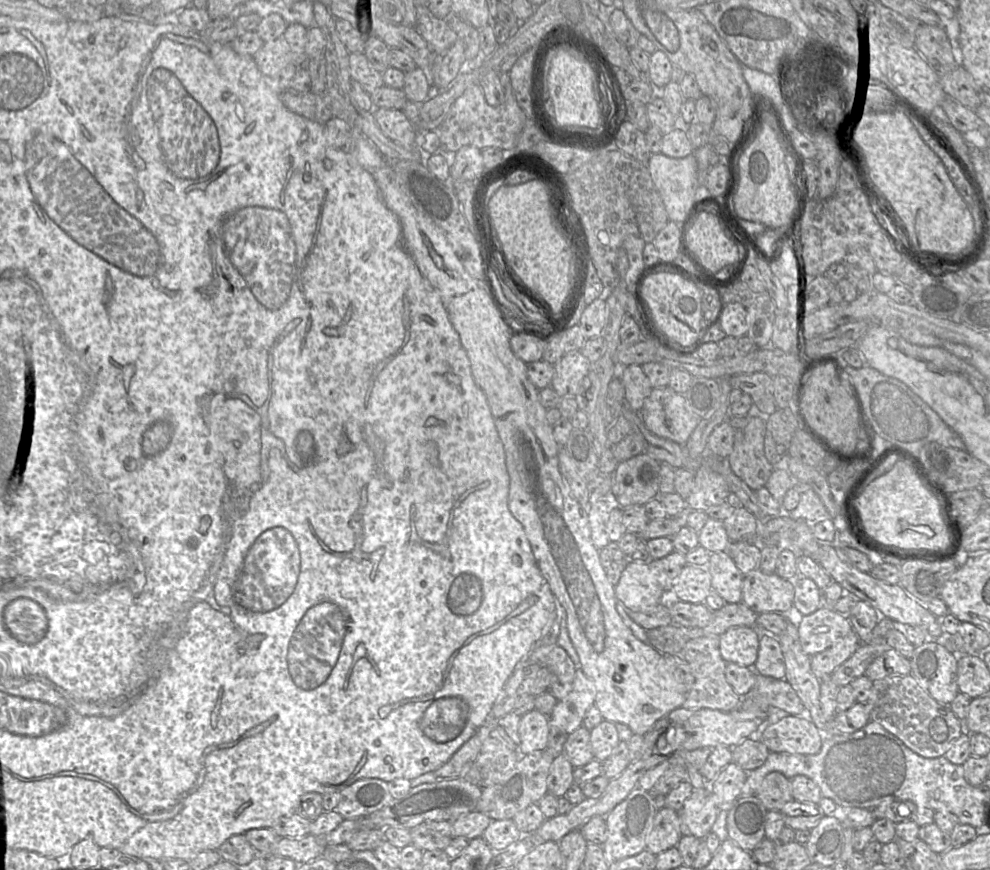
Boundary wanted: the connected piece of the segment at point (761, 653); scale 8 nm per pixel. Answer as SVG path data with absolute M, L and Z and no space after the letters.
M760 634L758 655L752 667L757 674L774 679L785 678L785 664L777 637Z

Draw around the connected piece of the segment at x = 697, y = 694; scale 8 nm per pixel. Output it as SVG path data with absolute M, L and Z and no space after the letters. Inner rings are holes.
M719 636L699 637L689 640L677 655L691 668L695 681L686 694L682 705L685 709L698 710L709 708L719 711L732 711L739 707L742 697L739 696L726 680L727 662L722 658L719 649Z

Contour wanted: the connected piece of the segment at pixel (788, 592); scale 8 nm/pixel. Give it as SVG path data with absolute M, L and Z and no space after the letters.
M754 569L743 576L741 602L757 614L788 612L793 607L794 582L776 573Z

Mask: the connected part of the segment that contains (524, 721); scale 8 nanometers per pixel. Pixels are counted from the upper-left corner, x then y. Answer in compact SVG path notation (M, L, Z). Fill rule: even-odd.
M536 709L522 715L518 727L520 756L546 750L550 726L549 716Z

